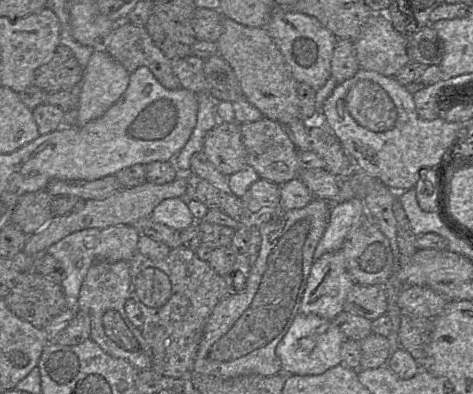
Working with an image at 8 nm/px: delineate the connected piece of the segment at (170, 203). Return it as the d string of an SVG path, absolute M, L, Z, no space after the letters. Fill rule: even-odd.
M169 198L162 201L156 206L150 217L153 221L176 231L181 231L197 223L188 208L186 198Z

